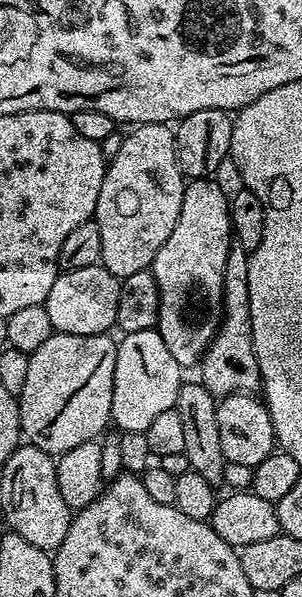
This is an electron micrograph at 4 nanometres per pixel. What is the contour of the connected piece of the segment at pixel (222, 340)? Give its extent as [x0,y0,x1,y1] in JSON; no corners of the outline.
[197,243,260,399]

